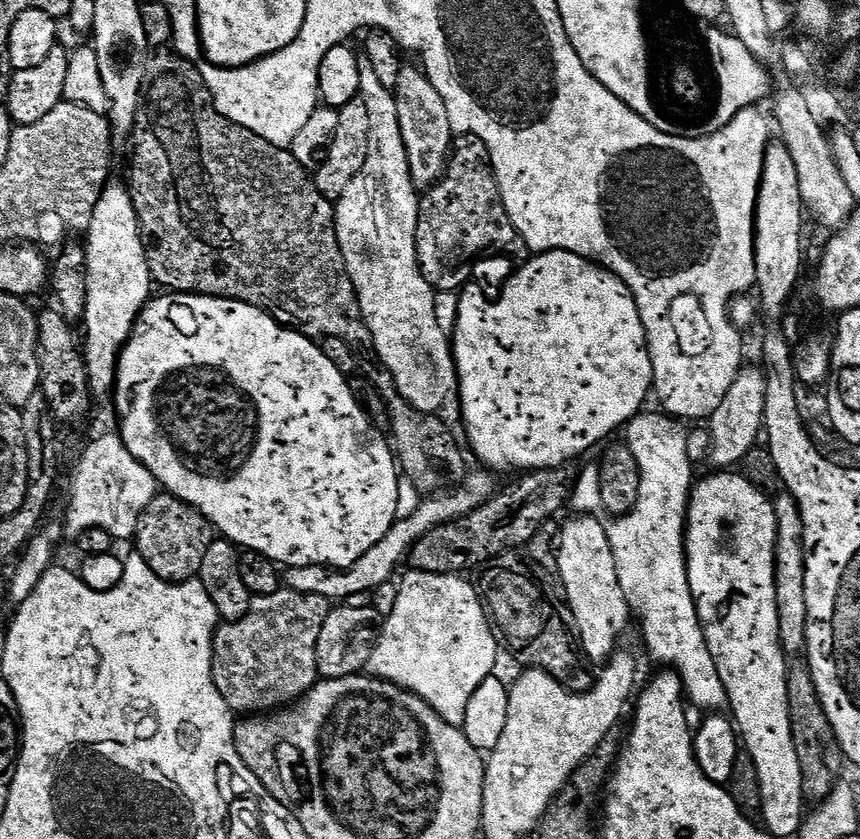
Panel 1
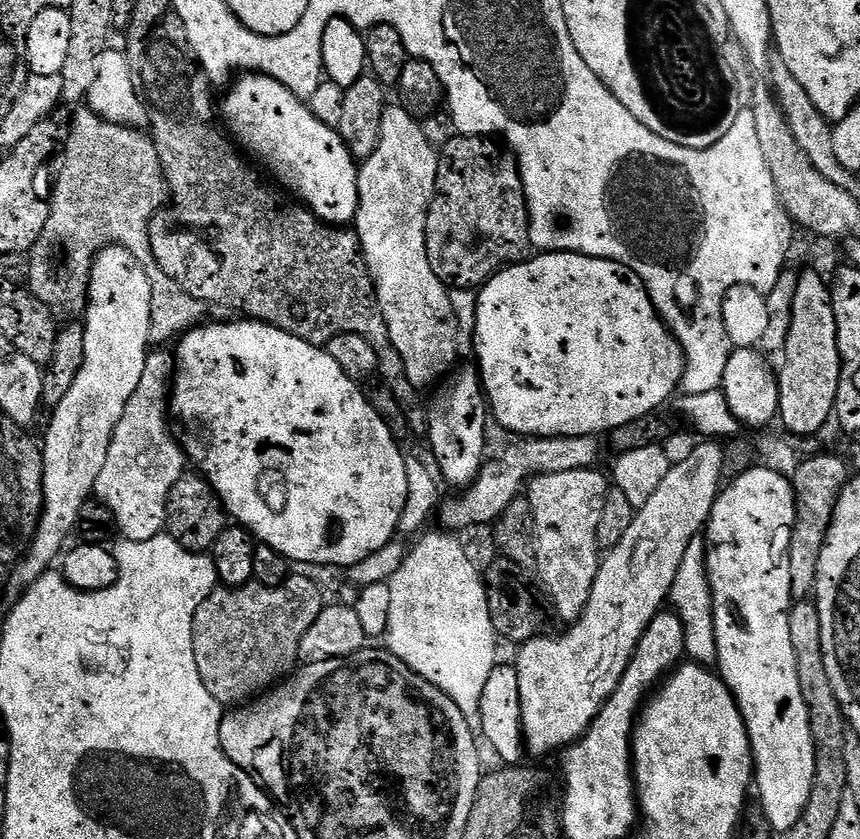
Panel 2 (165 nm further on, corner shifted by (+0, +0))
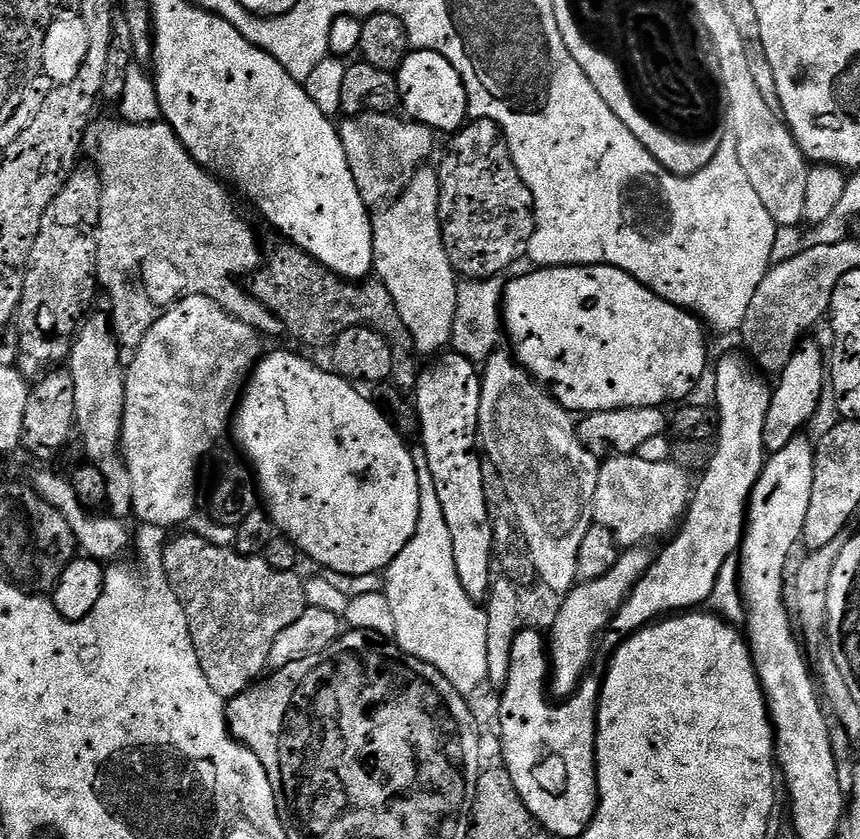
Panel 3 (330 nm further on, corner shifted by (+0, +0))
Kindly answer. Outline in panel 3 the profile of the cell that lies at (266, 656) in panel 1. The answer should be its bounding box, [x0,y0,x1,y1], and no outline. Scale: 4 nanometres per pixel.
[164,534,309,702]

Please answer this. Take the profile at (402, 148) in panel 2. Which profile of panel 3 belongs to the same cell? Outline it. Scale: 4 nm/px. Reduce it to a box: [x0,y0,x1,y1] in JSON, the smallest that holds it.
[372,167,458,358]

